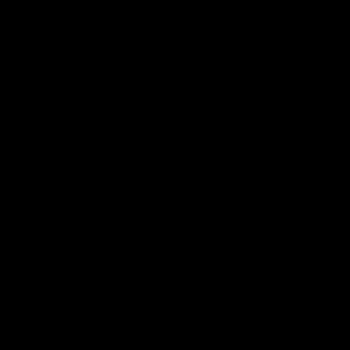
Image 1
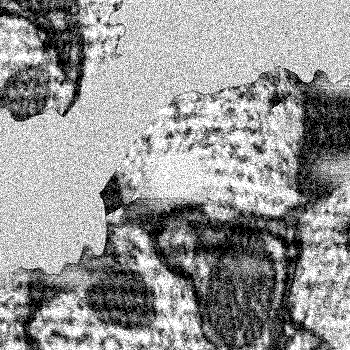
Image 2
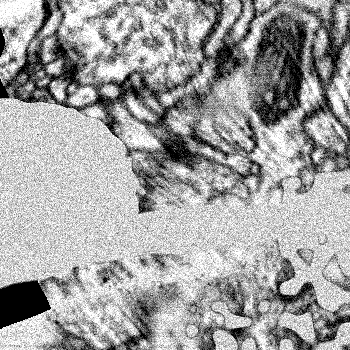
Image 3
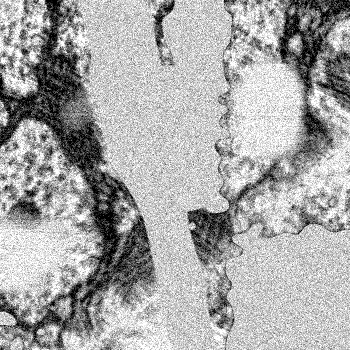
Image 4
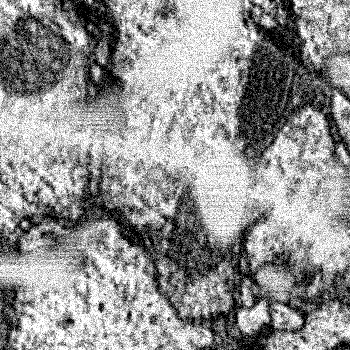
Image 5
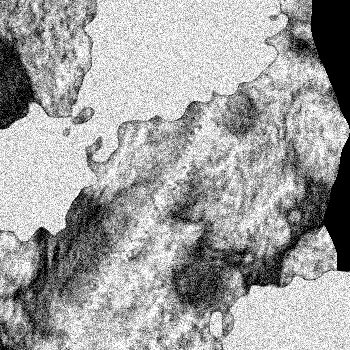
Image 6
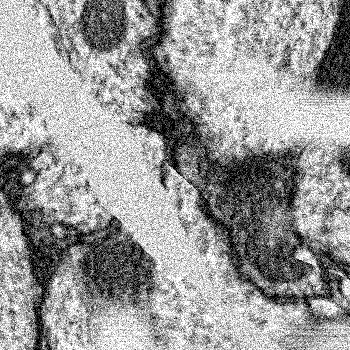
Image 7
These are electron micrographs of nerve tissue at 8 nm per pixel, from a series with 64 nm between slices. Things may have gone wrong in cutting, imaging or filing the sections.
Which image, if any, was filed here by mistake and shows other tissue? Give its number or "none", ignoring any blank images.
3

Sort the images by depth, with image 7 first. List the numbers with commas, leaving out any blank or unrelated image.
7, 2, 6, 4, 5

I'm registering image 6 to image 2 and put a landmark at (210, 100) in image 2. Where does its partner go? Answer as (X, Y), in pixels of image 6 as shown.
(83, 44)

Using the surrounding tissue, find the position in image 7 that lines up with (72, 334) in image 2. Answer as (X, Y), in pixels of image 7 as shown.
(70, 312)

